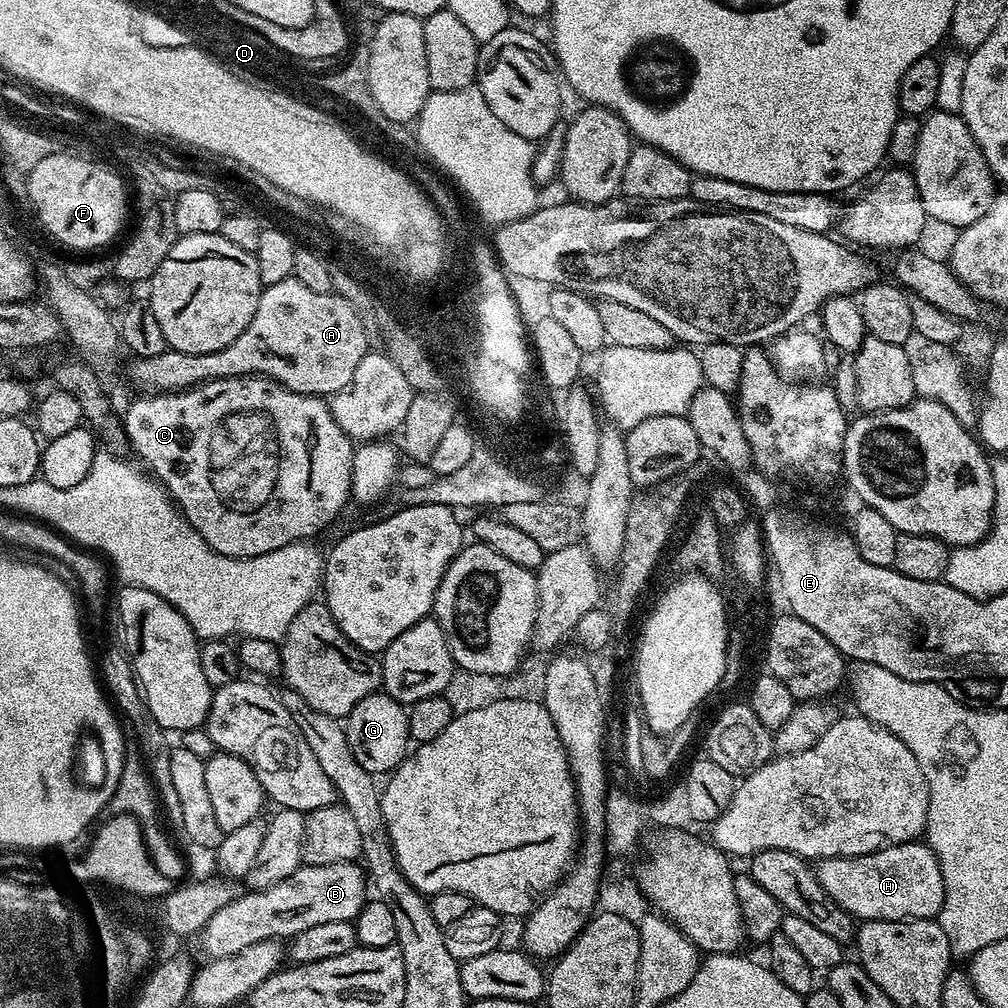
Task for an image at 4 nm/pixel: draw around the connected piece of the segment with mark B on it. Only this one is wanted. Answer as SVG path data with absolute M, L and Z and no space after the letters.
M334 862L330 866L304 864L284 881L266 889L245 891L222 906L199 933L200 948L208 960L226 958L254 946L254 942L293 938L324 922L355 921L366 903L366 872L356 862Z

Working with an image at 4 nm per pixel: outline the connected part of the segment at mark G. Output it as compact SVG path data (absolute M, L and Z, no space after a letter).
M383 690L371 692L366 698L362 698L362 702L358 702L358 706L354 706L354 710L346 718L346 727L350 750L354 750L354 758L362 762L362 770L373 774L388 774L409 755L410 737L405 705L390 698Z

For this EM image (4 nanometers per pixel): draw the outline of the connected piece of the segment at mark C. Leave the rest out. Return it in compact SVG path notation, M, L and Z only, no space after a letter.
M231 376L230 378L222 378L221 380L205 380L202 384L194 384L191 388L185 388L182 392L158 392L155 394L144 394L139 397L141 400L136 400L128 408L128 413L123 413L122 421L127 436L127 443L130 445L131 451L134 450L146 463L152 467L151 475L162 485L165 492L174 501L177 509L183 512L186 519L194 526L194 530L198 530L198 534L202 534L205 542L211 546L216 552L221 552L224 556L234 556L243 558L246 556L261 556L270 550L278 550L287 544L295 544L297 542L308 542L316 536L323 533L332 524L337 523L338 515L347 504L350 504L352 494L352 453L354 451L354 441L332 420L332 411L328 409L328 400L323 396L307 396L306 394L298 394L289 388L283 388L276 381L268 379L266 376Z

